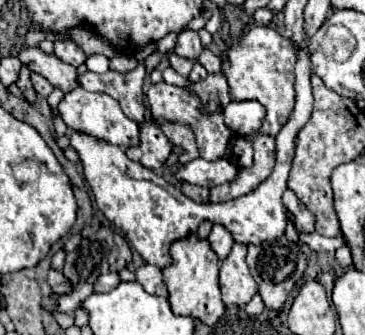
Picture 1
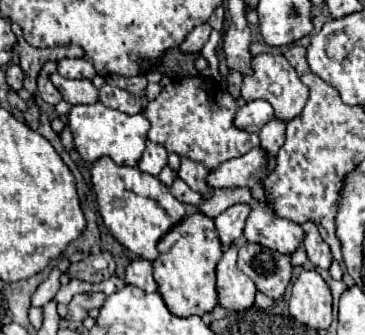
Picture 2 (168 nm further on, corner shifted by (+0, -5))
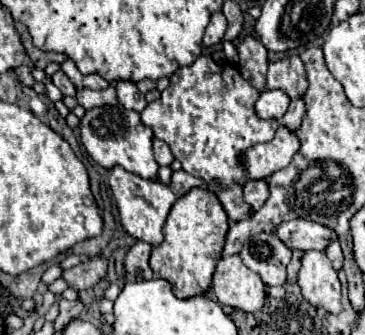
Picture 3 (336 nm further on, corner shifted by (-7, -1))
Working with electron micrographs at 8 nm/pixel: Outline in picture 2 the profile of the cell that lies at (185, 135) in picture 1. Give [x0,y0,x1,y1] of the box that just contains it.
[179,159,213,199]

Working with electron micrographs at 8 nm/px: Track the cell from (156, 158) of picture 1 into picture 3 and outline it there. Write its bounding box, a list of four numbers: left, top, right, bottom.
[154,139,174,165]

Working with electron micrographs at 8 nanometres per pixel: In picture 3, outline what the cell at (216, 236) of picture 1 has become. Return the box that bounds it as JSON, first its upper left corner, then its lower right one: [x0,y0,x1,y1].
[244,179,268,211]

